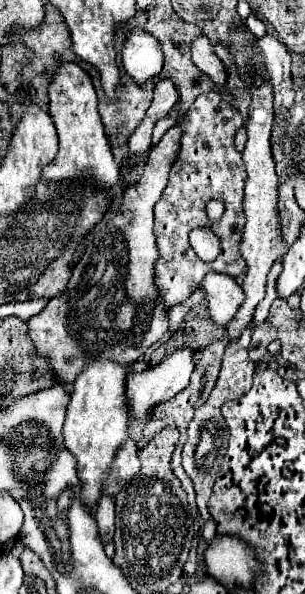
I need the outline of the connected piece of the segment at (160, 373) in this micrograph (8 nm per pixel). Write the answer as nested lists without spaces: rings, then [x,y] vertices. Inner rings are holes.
[[[181,348],[181,350],[175,350],[171,356],[167,356],[163,362],[159,362],[157,366],[153,368],[147,368],[145,372],[139,372],[139,374],[129,374],[127,376],[127,402],[129,402],[129,408],[131,408],[131,414],[135,418],[141,418],[145,416],[153,406],[173,398],[175,394],[179,394],[181,390],[185,390],[189,386],[189,378],[191,378],[191,372],[195,370],[195,350],[193,348]]]

